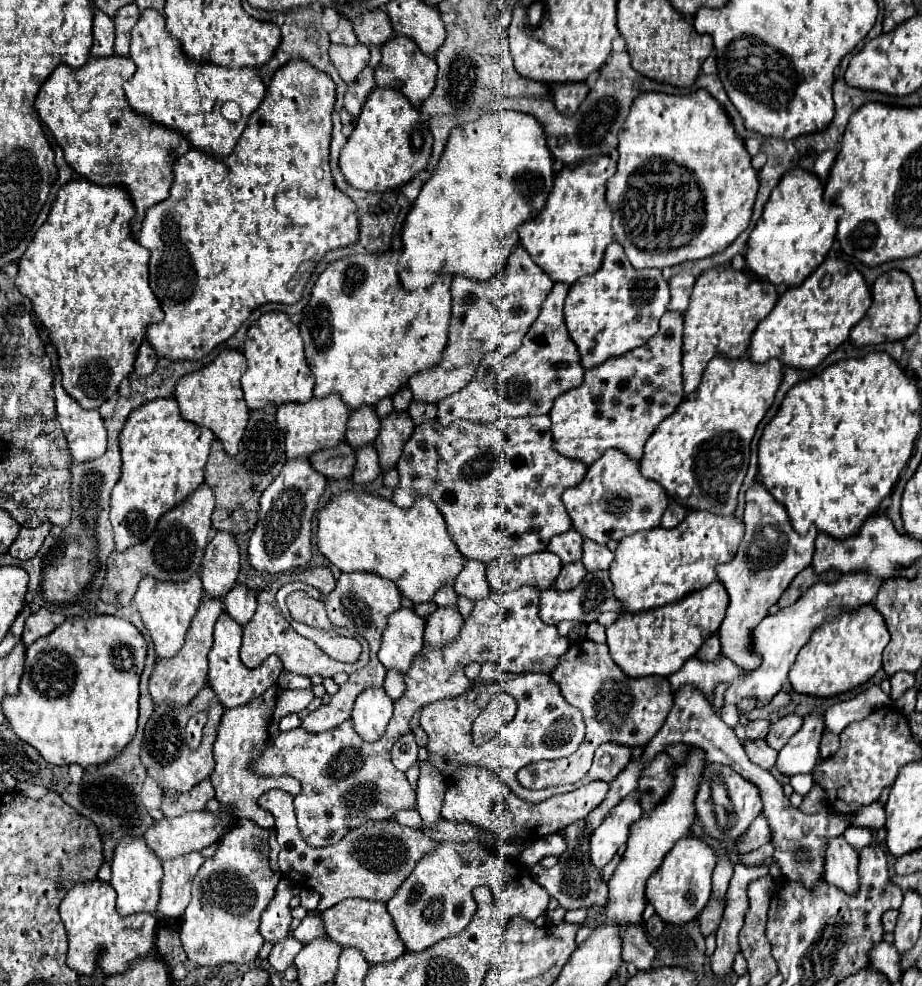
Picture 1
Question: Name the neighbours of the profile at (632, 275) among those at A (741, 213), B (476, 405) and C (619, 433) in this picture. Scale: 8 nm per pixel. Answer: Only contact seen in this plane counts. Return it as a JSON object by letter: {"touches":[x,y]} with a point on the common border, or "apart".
{"A":{"touches":[629,260]},"B":{"touches":[569,333]},"C":{"touches":[635,347]}}

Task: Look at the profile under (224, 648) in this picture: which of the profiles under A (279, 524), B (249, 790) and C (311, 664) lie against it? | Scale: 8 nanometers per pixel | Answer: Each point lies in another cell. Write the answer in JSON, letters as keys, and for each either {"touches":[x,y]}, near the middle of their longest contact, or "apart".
{"A":"apart","B":{"touches":[253,699]},"C":{"touches":[262,662]}}

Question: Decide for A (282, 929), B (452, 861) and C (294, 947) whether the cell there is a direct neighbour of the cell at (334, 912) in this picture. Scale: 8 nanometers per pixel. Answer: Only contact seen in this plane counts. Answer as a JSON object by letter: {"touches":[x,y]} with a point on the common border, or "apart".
{"A":"apart","B":{"touches":[395,927]},"C":"apart"}

